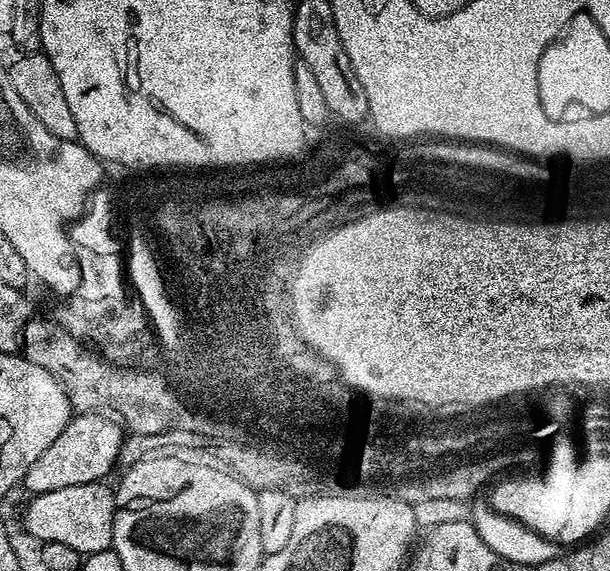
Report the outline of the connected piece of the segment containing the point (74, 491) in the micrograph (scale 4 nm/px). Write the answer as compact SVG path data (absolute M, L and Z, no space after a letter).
M99 481L86 483L80 486L70 486L59 488L58 491L46 491L45 494L38 494L31 498L32 502L24 509L24 529L32 537L37 537L37 542L57 541L58 543L66 543L69 547L74 547L74 551L78 551L82 555L92 554L94 552L104 552L112 547L112 532L114 531L114 515L116 514L116 494L111 488L107 489L107 484Z

